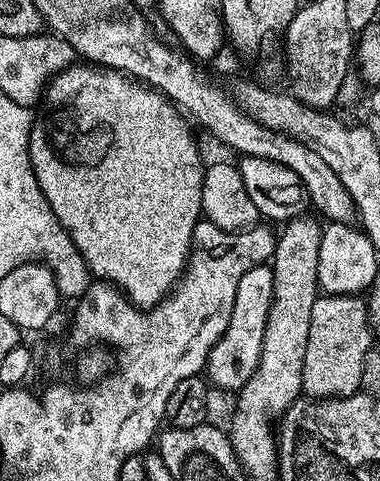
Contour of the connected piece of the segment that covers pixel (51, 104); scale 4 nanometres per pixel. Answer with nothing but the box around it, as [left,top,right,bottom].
[30,64,204,308]

